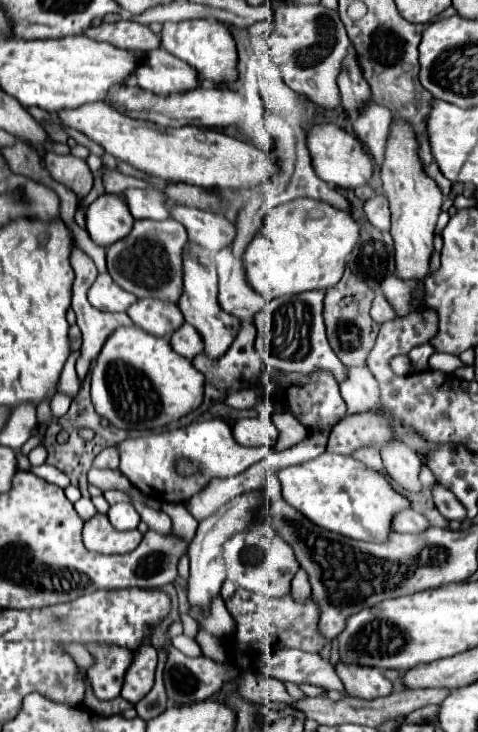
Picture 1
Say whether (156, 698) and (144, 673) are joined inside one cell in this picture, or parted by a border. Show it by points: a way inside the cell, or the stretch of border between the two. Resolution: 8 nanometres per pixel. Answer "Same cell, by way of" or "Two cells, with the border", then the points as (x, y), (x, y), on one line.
Two cells, with the border (135, 706), (154, 687), (155, 673), (158, 663), (157, 652)

